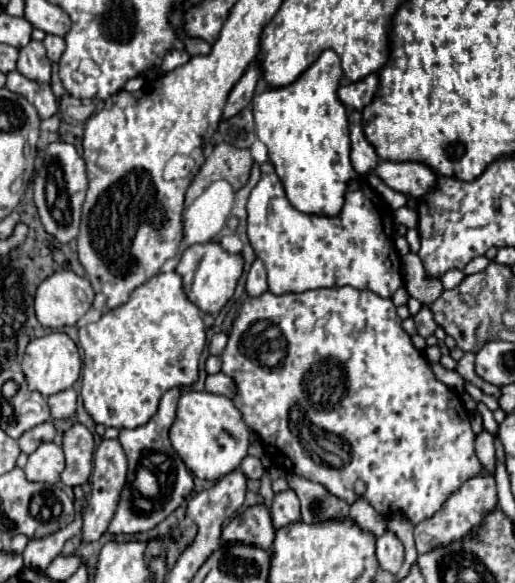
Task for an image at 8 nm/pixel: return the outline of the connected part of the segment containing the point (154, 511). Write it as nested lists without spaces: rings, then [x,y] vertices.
[[[169,389],[159,403],[157,413],[149,419],[149,423],[137,429],[121,429],[119,443],[127,455],[127,481],[121,489],[117,509],[113,519],[109,521],[107,533],[111,535],[137,535],[143,531],[151,531],[157,527],[165,517],[169,517],[191,493],[193,477],[181,457],[175,453],[173,445],[169,443],[169,427],[175,421],[175,401],[179,399],[181,389]]]

